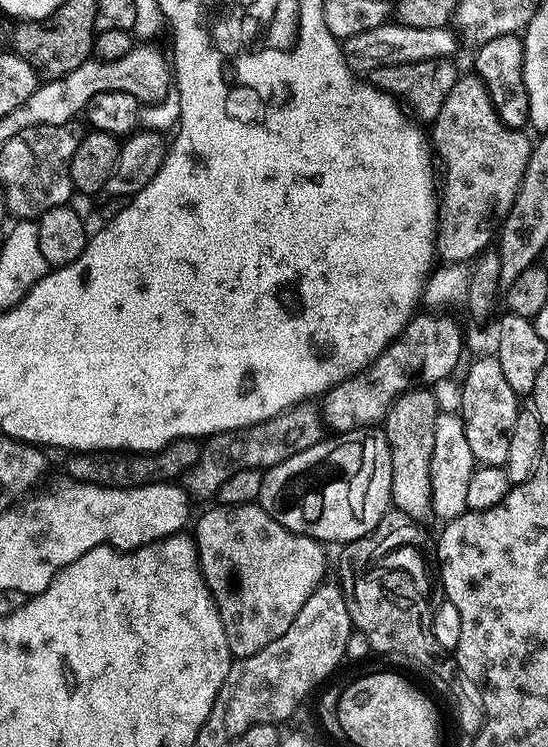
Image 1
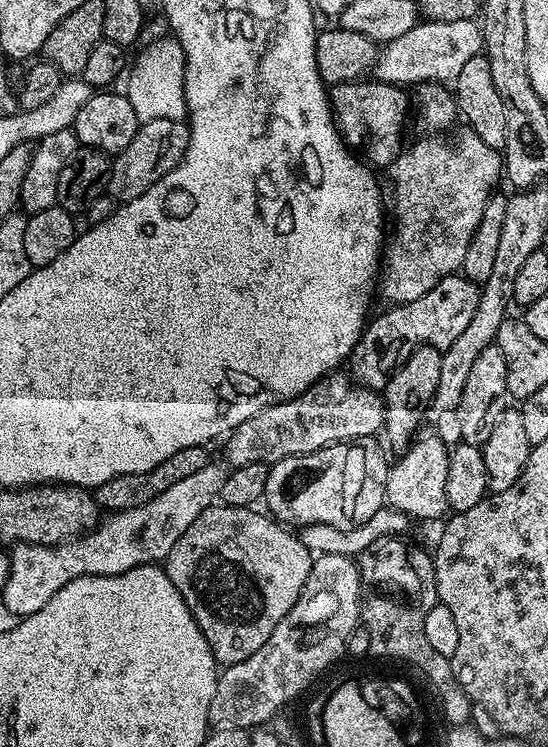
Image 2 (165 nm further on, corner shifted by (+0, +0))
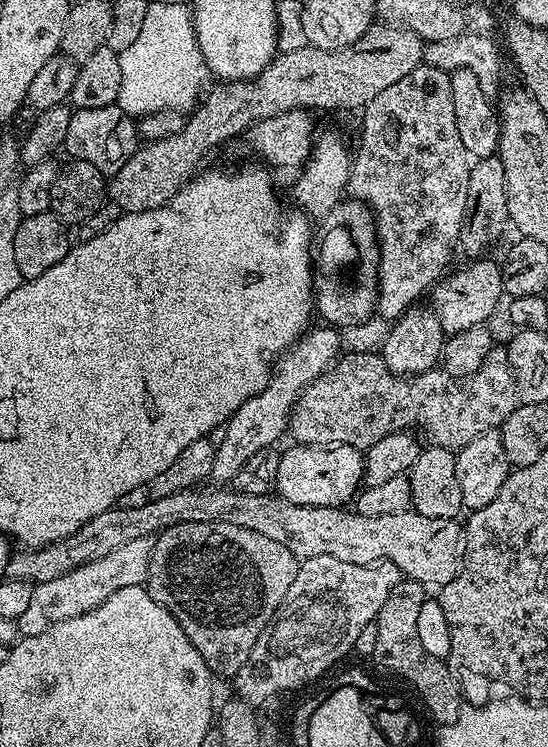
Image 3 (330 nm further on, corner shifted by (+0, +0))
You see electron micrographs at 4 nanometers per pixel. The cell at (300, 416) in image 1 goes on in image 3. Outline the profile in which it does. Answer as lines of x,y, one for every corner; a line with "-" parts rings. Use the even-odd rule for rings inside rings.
494,350
488,360
473,376
463,379
451,376
439,367
424,372
421,376
398,376
386,366
383,355
376,352
352,352
341,355
331,368
327,368
317,380
304,387
304,393
296,400
292,408
292,417
288,420
288,432
296,444
315,444
317,446
351,446
367,450
381,438
391,432
419,429
424,431
423,439
429,445
438,448
459,450
465,448
474,438
499,429
514,414
518,397
516,378
512,367
508,365
508,354
504,350

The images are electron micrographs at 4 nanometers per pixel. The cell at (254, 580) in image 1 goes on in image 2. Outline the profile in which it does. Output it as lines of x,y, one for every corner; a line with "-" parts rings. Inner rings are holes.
219,502
213,504
190,522
186,534
174,542
166,558
168,577
204,631
206,642
220,666
237,664
250,658
254,650
262,650
266,638
274,634
274,626
286,618
298,598
304,595
306,578
310,578
314,553
306,550
291,527
263,511
256,511
260,510
255,507
232,508

